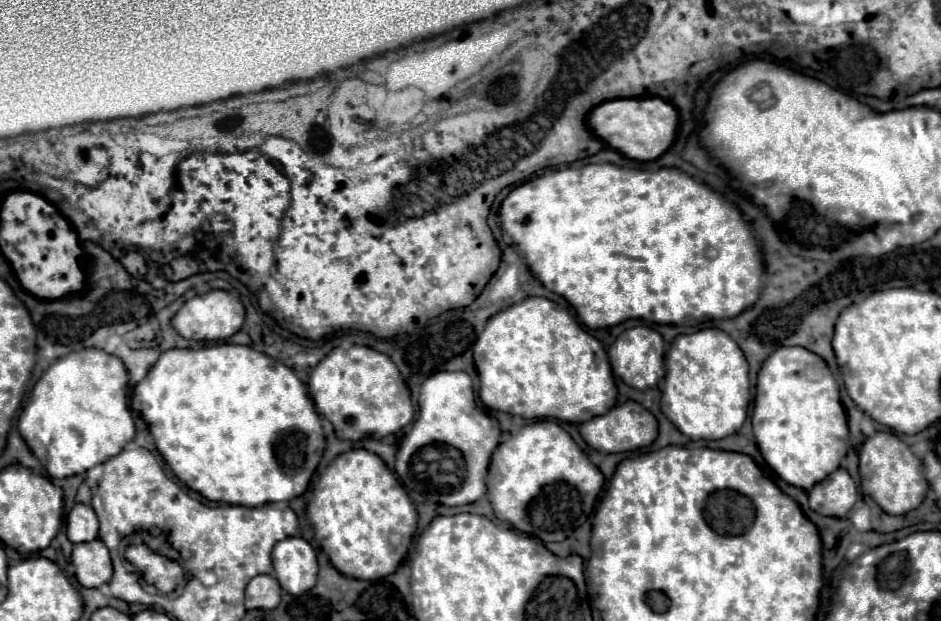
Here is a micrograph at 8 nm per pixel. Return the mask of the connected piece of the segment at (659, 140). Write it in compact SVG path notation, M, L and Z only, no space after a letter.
M657 96L609 100L599 104L589 114L589 126L603 142L607 142L615 150L621 150L621 154L625 154L627 158L651 162L671 148L679 128L679 114L673 104Z

